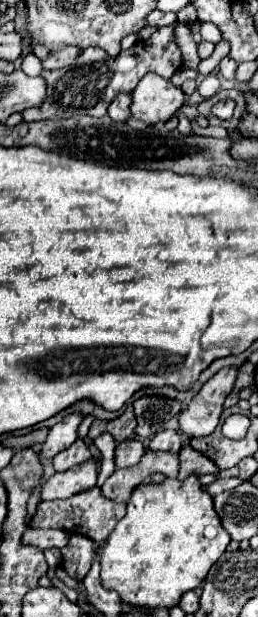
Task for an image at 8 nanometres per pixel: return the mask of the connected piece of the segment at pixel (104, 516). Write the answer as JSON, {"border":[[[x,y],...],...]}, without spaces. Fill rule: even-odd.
{"border":[[[100,487],[86,489],[82,493],[76,493],[68,499],[58,499],[58,501],[42,501],[38,505],[38,511],[30,523],[30,527],[50,527],[50,529],[66,529],[70,533],[82,533],[84,537],[90,537],[94,541],[104,543],[110,535],[110,531],[116,527],[116,523],[124,517],[126,505],[110,501],[108,497],[102,495]]]}

